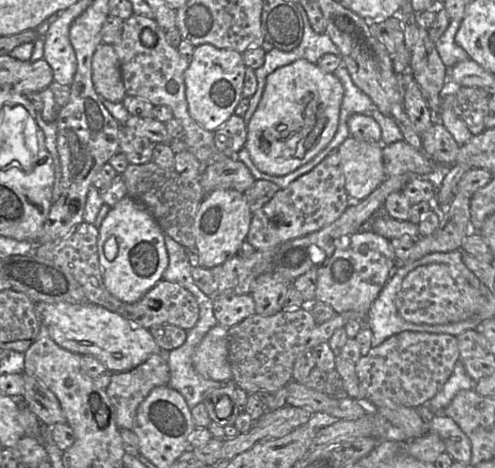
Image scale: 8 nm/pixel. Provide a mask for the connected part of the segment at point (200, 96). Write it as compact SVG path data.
M211 44L196 46L184 73L185 95L190 116L204 129L214 132L226 122L243 97L246 65L243 53L217 48Z

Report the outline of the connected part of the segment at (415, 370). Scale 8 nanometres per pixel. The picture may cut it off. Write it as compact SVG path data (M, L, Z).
M405 331L387 338L377 347L361 356L356 363L356 374L362 386L366 407L370 408L375 402L391 400L406 407L418 408L434 397L451 376L455 364L459 360L457 337L450 334L434 334L427 332Z

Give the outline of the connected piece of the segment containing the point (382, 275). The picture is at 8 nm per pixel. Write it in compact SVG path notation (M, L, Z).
M360 230L352 234L347 242L340 244L333 255L318 268L318 281L315 293L315 301L329 304L336 313L346 311L365 312L369 309L378 297L380 291L385 286L392 273L398 266L398 261L390 240L380 236L371 230Z

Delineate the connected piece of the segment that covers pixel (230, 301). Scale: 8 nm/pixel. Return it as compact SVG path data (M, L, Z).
M251 294L217 296L213 300L213 312L220 325L231 328L256 314Z

